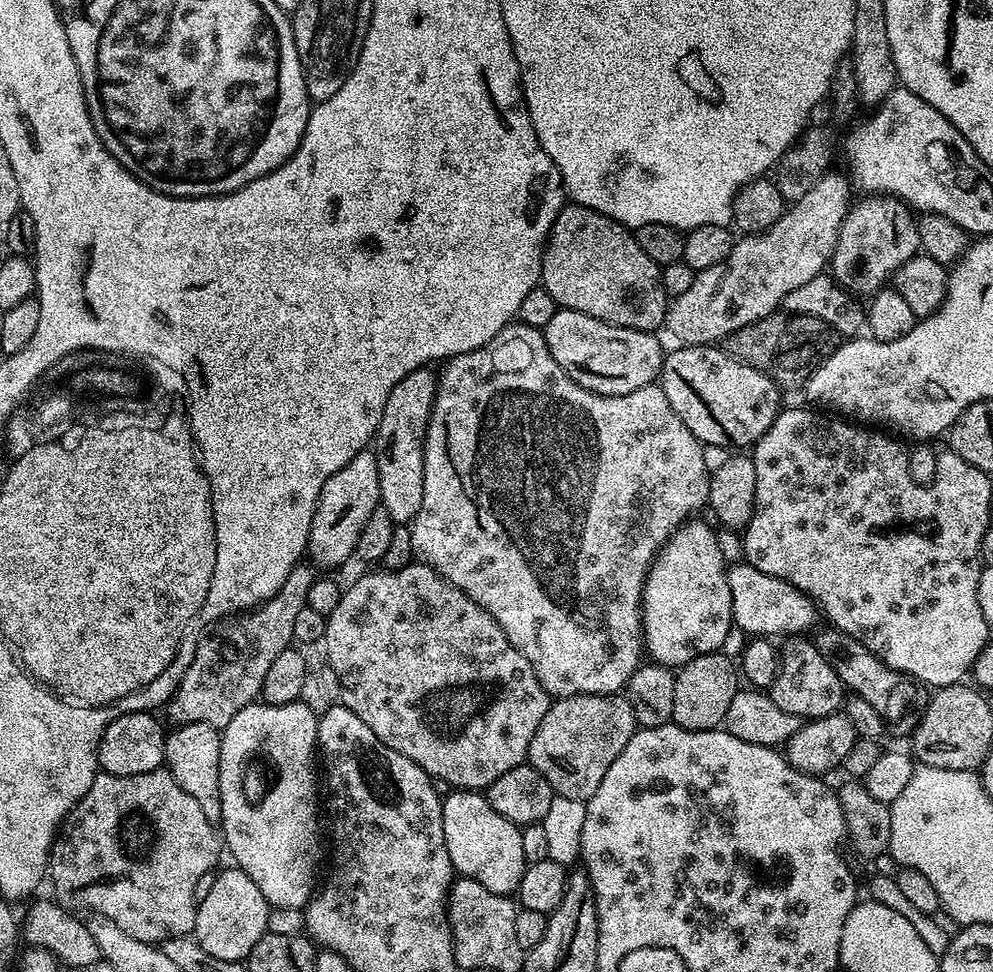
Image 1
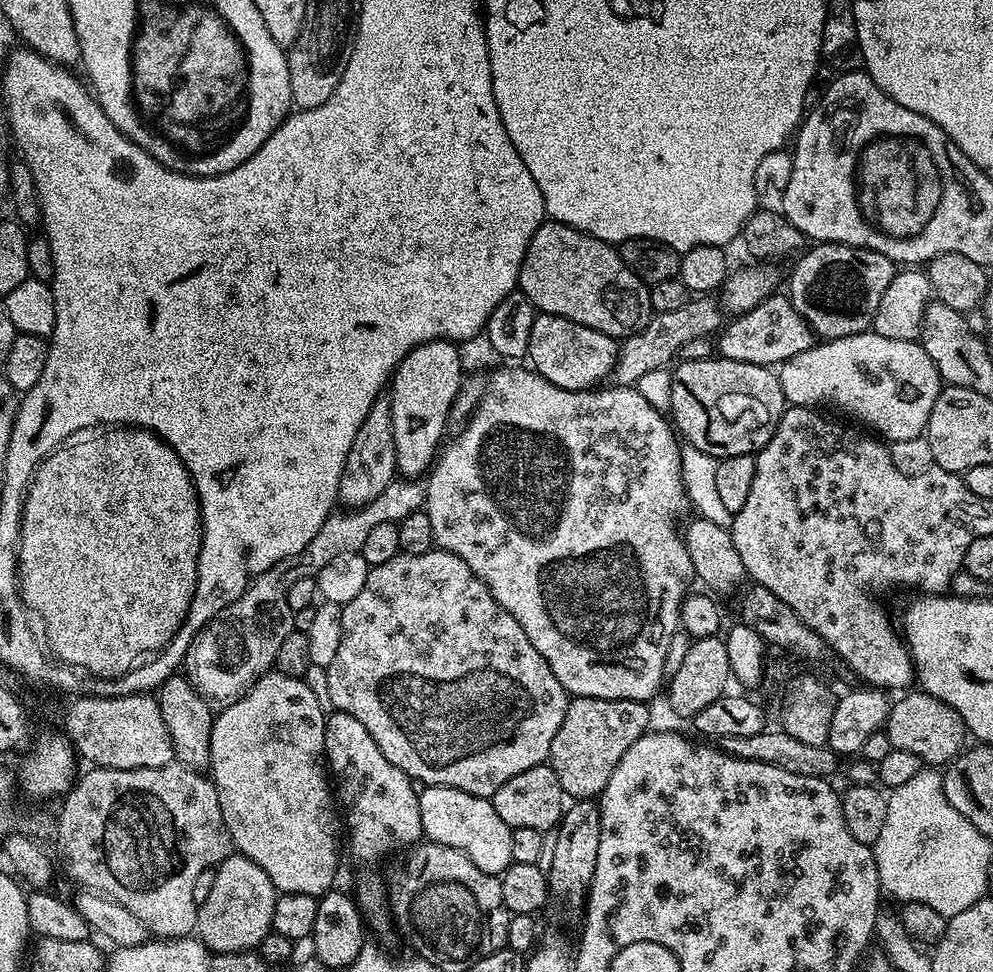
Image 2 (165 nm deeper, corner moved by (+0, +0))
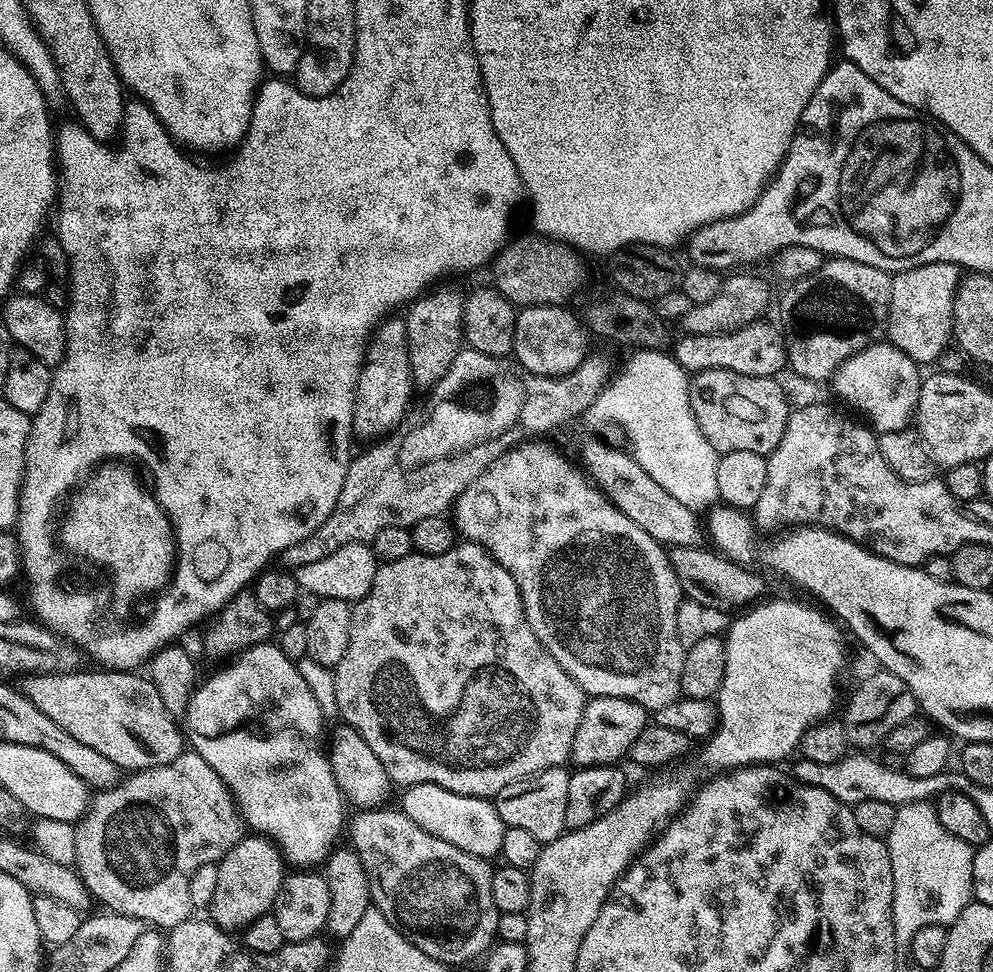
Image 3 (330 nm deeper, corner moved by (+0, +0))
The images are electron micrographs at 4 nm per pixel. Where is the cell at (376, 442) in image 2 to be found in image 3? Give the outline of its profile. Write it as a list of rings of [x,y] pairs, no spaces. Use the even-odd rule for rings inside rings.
[[[383,319],[365,347],[364,363],[356,381],[352,428],[357,437],[369,440],[389,435],[402,420],[412,396],[414,381],[410,370],[408,335],[403,319]]]

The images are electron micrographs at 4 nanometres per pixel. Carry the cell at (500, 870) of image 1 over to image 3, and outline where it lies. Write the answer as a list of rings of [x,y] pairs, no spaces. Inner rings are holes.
[[[410,784],[403,792],[402,810],[410,819],[418,822],[422,830],[450,842],[452,846],[458,846],[460,850],[466,850],[466,854],[474,854],[481,858],[500,856],[505,827],[491,799],[454,794],[437,784]]]

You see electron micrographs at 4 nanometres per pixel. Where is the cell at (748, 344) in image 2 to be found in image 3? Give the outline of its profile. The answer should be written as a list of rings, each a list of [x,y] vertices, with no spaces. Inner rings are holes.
[[[758,319],[750,326],[742,326],[733,332],[722,334],[684,334],[676,344],[674,358],[685,372],[695,374],[702,370],[734,370],[734,374],[779,377],[788,363],[788,351],[784,349],[781,329],[764,324]]]

